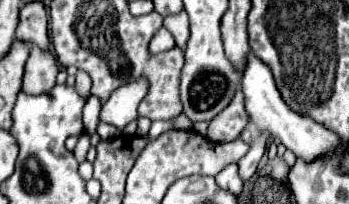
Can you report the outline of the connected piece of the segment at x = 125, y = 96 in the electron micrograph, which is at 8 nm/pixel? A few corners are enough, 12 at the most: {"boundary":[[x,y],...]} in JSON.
{"boundary":[[143,78],[117,88],[101,108],[101,122],[123,130],[137,120],[147,94]]}

